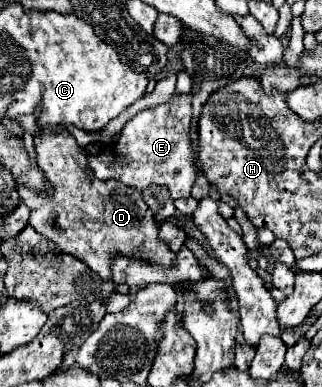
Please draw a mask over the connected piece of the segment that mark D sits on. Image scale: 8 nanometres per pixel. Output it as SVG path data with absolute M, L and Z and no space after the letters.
M39 125L39 133L35 135L35 157L37 157L37 165L43 169L47 181L53 187L53 195L45 195L45 193L35 193L29 187L17 187L23 203L27 207L31 207L31 225L41 233L47 235L47 239L51 239L53 243L57 243L65 253L71 253L73 257L79 257L83 263L87 263L91 269L95 269L95 273L99 273L99 277L107 279L111 277L111 257L113 255L127 255L127 257L139 257L139 259L147 259L147 261L157 261L161 265L169 265L171 261L175 261L175 253L169 251L163 241L159 241L159 225L153 217L153 211L145 205L141 191L127 187L115 179L107 179L107 181L99 181L93 177L93 171L87 163L87 155L83 151L79 151L79 145L75 141L75 137L65 129L65 127L51 127L51 125Z

